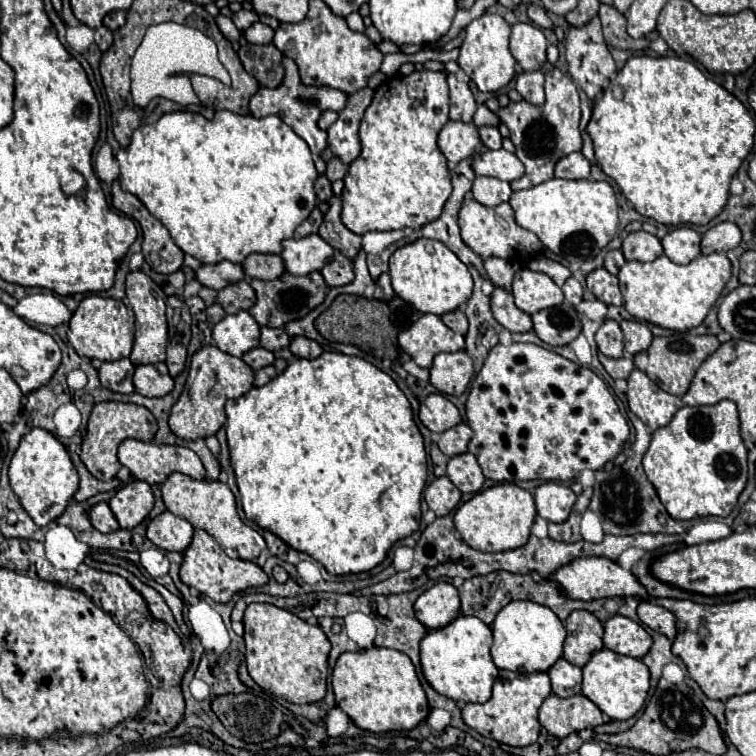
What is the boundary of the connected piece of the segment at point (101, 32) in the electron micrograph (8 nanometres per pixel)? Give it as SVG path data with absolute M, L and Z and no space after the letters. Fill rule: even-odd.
M107 26L95 28L95 42L97 42L97 46L99 46L103 52L109 50L109 46L111 46L111 42L113 42L113 32L111 32Z

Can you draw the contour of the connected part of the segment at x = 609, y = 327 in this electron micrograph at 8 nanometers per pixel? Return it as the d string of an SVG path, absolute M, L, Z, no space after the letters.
M605 320L601 328L595 334L595 342L599 352L603 352L609 358L621 358L623 356L623 332L615 320Z

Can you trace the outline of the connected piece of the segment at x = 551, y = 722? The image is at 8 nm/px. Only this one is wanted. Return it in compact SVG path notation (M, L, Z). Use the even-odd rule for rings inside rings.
M551 694L539 708L539 722L551 736L565 738L583 728L603 724L603 712L583 694L571 698Z

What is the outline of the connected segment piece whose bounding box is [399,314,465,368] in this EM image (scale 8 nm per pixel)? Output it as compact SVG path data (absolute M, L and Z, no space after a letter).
M423 314L411 328L399 334L399 346L423 368L429 368L435 354L463 350L465 338L447 328L439 316Z

